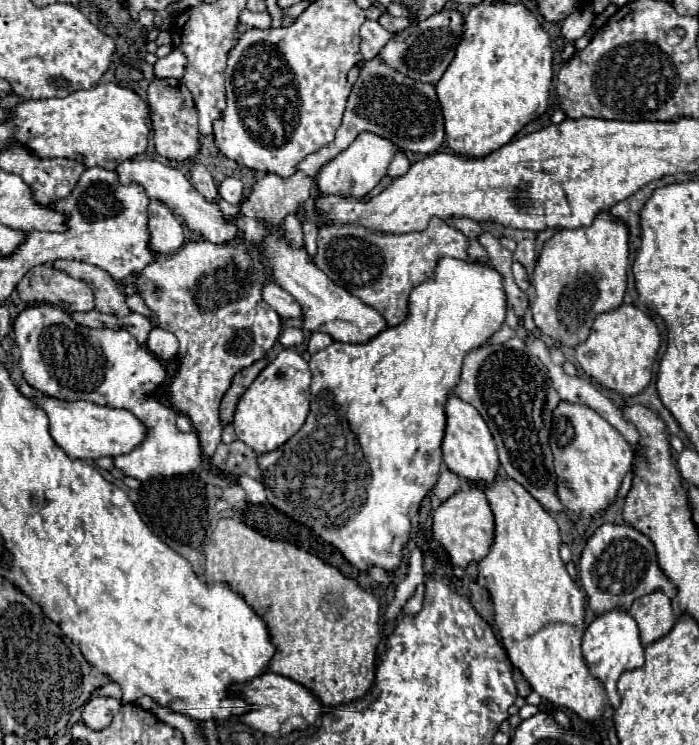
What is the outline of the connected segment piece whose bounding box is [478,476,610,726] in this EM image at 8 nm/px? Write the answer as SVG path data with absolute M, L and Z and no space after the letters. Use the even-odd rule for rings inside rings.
M500 476L494 482L494 488L484 488L488 502L494 512L496 528L494 528L494 544L484 560L478 562L478 572L486 578L486 588L490 592L494 604L494 622L502 636L502 644L514 664L524 678L530 682L532 690L538 692L546 702L556 708L564 708L576 714L580 720L590 724L600 724L604 720L606 710L610 708L604 686L590 676L580 642L584 636L584 594L568 576L564 562L560 560L560 532L556 520L514 480L502 480Z

